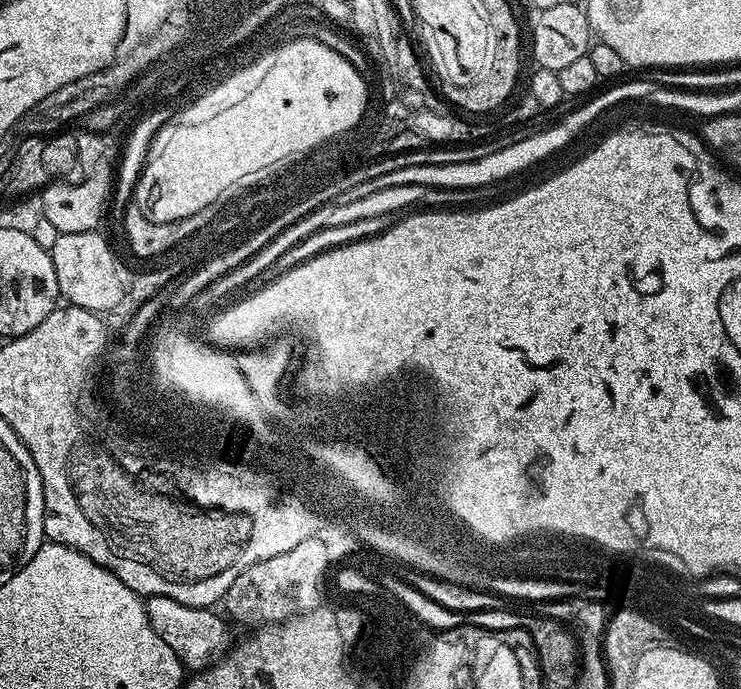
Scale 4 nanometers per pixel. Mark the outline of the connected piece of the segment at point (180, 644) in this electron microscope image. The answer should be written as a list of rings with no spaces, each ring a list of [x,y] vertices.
[[[165,595],[147,597],[145,608],[154,632],[174,650],[189,671],[203,671],[231,647],[228,626],[213,609],[186,606]]]

